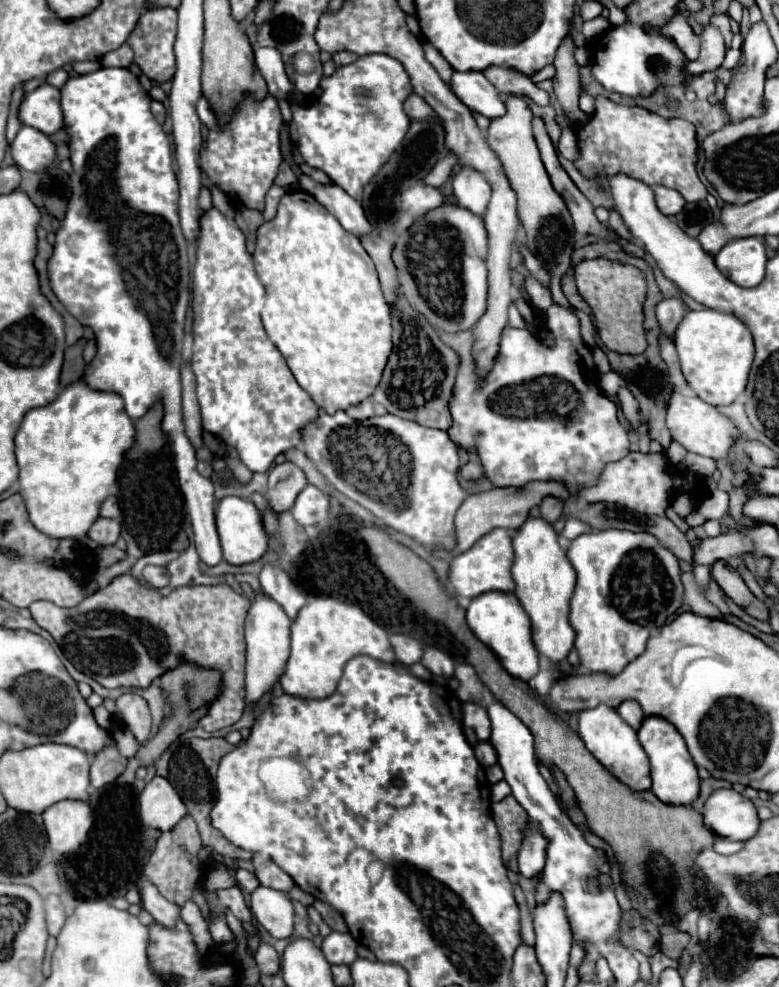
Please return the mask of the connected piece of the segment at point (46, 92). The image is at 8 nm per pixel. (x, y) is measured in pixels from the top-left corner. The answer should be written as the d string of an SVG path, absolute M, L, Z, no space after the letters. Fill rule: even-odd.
M41 85L31 93L23 95L19 105L19 119L23 125L39 129L45 135L55 133L63 127L59 89L53 85Z

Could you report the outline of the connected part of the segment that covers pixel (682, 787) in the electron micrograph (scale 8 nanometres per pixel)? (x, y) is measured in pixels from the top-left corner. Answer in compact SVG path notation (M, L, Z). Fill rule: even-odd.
M649 715L645 717L641 729L637 731L639 743L645 749L649 761L651 761L651 791L663 801L663 803L673 803L673 805L689 805L697 799L699 795L699 775L697 767L687 751L685 739L681 733L663 717L659 715Z

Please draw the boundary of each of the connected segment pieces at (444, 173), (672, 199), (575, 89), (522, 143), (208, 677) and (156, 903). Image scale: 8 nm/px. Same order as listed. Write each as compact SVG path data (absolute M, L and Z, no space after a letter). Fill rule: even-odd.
M449 151L447 155L443 155L443 157L437 161L437 165L433 167L433 171L431 171L423 181L429 183L429 185L433 185L433 187L441 187L441 185L449 179L451 169L453 169L457 163L459 163L457 155L455 155L453 151Z
M655 185L653 193L655 193L657 207L659 207L659 211L663 215L677 215L677 211L681 211L683 205L685 205L681 193L677 193L675 189L669 189L669 187L663 187L663 185Z
M571 35L563 39L563 43L557 49L555 55L555 77L553 77L553 87L555 87L555 97L561 105L561 109L571 117L573 123L583 123L589 119L583 111L577 107L579 99L579 65L575 63L575 43Z
M513 93L505 95L503 103L505 103L507 113L503 117L491 119L491 125L487 129L487 143L497 153L497 157L501 159L503 171L505 171L513 191L517 193L517 213L519 213L519 219L525 227L525 233L527 233L529 251L533 251L533 255L537 255L537 259L541 259L541 263L545 263L545 269L551 271L551 275L553 275L553 287L551 287L553 303L571 309L579 317L581 339L585 341L585 345L589 349L595 349L597 339L595 339L595 329L593 329L589 315L585 315L583 311L575 311L559 287L561 275L571 267L571 253L573 253L573 245L575 245L573 221L571 221L571 215L569 215L563 199L555 193L555 189L549 181L549 175L541 163L539 151L537 151L537 145L533 139L533 131L531 131L533 113L531 113L527 101L523 97L513 95Z
M183 663L183 665L179 665L179 667L171 669L171 671L167 671L167 673L161 677L161 691L167 695L167 705L169 705L169 709L167 709L167 713L165 713L165 719L163 719L163 723L161 723L157 735L151 737L147 743L143 743L143 745L139 747L137 755L129 759L125 773L119 777L119 783L133 785L135 771L137 771L139 767L149 767L149 765L153 765L153 763L161 757L161 753L163 753L181 733L185 733L185 731L193 725L191 713L197 711L197 709L201 709L201 707L207 707L207 705L215 699L215 695L219 693L219 683L221 683L219 671L201 669L201 667L195 667L195 665L189 665L189 663Z
M141 879L141 903L143 909L147 909L153 919L163 927L173 927L181 919L179 907L167 901L151 883L145 883L145 879Z

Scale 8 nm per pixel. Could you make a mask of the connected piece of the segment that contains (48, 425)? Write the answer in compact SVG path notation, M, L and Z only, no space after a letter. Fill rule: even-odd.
M85 379L67 385L59 397L43 409L31 409L15 435L19 493L25 499L31 523L49 537L83 539L99 517L99 507L109 497L109 487L117 481L117 471L125 453L133 447L133 441L135 425L125 413L123 399L117 393L91 389Z

